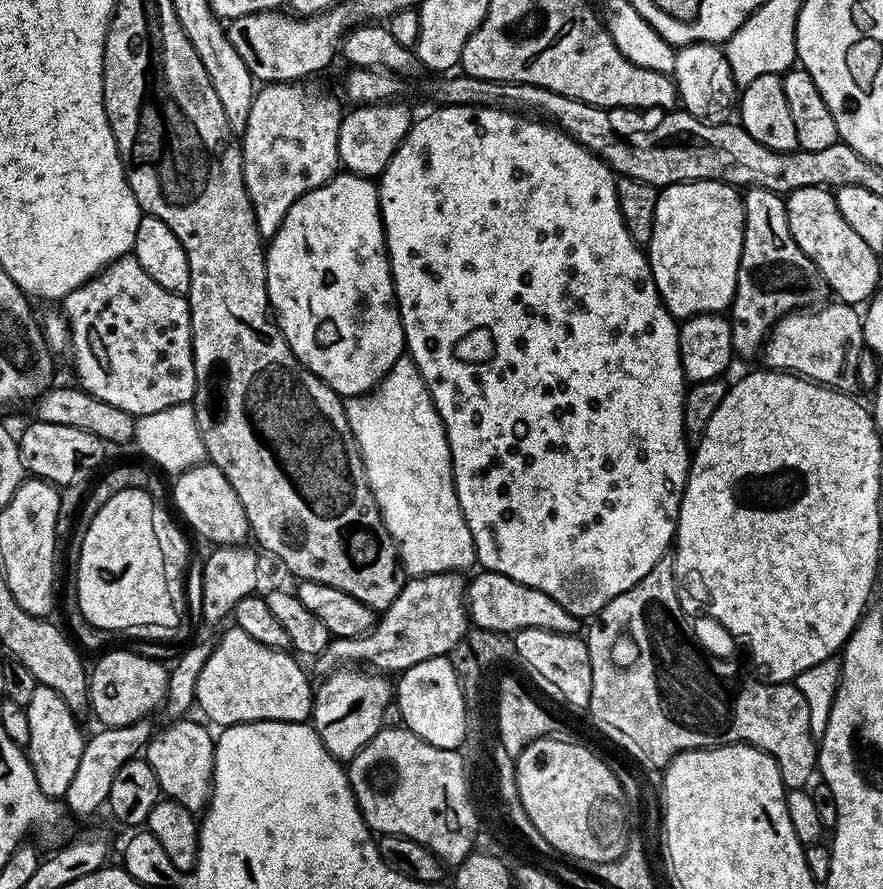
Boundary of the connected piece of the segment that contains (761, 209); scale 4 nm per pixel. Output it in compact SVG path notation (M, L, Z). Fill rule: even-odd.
M749 187L742 196L744 202L744 241L742 258L738 262L738 282L732 299L730 319L732 322L732 350L737 357L752 356L761 351L772 327L786 314L811 309L826 296L826 285L818 266L806 258L806 254L794 242L788 229L788 209L777 193L765 188Z

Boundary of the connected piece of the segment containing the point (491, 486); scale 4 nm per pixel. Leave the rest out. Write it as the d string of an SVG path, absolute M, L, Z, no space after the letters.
M449 104L435 109L429 116L424 116L413 123L406 138L394 150L386 170L378 177L380 194L380 221L384 224L384 243L388 249L388 262L392 266L392 287L396 290L396 307L400 310L400 321L404 327L404 343L407 355L412 357L418 366L422 382L426 382L426 390L430 390L436 413L442 418L444 429L448 435L448 445L452 455L452 477L456 483L456 493L462 514L466 518L466 526L470 526L470 534L474 538L476 559L481 569L497 572L506 578L514 578L514 582L530 586L534 590L542 590L542 594L550 594L558 606L570 610L578 618L595 617L606 605L618 598L630 586L634 586L655 564L665 559L664 552L673 547L676 534L676 519L680 516L680 503L684 497L684 487L688 481L688 465L690 463L690 440L684 434L684 393L686 381L680 365L678 354L678 334L680 333L676 317L670 315L662 298L658 294L658 286L654 286L654 274L648 264L645 249L632 241L626 226L622 222L622 214L618 206L616 193L617 177L608 163L595 156L588 148L583 148L577 140L543 120L534 120L519 112L507 112L501 108L480 108L474 104Z

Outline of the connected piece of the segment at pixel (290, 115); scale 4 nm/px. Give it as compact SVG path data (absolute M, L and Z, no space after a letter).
M304 82L265 83L252 99L250 118L246 118L240 145L244 185L264 238L276 233L278 226L282 226L282 218L286 218L286 210L302 194L325 184L341 167L338 154L341 97L308 86Z

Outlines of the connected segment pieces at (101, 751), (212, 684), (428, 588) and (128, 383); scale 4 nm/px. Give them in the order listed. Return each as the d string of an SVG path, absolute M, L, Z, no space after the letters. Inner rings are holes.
M145 718L135 720L133 724L127 724L121 728L101 727L100 732L94 733L93 736L91 733L85 739L82 759L78 761L78 771L75 772L66 794L62 797L67 811L69 808L76 816L90 816L107 805L110 782L114 782L118 769L126 766L126 762L133 759L152 739L154 727L152 728L150 721L151 719Z
M235 626L229 628L229 632L220 641L215 641L212 653L198 676L195 703L204 711L203 719L213 720L214 723L220 724L219 726L253 724L259 720L305 723L312 714L314 684L308 681L303 666L299 664L301 661L291 651L262 646L262 642L254 642L254 638L246 634L246 630Z
M461 573L413 576L403 581L398 598L394 598L389 608L383 609L368 635L356 639L333 637L326 650L315 657L314 670L318 676L325 676L343 666L362 665L384 674L396 674L418 662L447 656L455 644L465 639L469 628L466 580Z
M129 254L118 258L107 268L104 268L95 278L88 280L78 290L70 290L62 301L62 315L68 321L68 334L70 337L70 349L72 356L76 359L76 376L79 387L98 398L102 402L110 402L110 406L118 406L126 410L133 418L139 418L146 414L158 414L158 410L166 410L170 406L187 404L196 395L196 371L194 370L194 358L192 357L192 315L188 309L188 301L181 293L167 292L142 270L135 255Z

